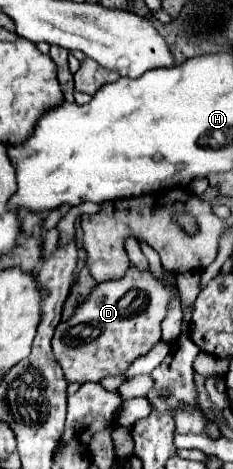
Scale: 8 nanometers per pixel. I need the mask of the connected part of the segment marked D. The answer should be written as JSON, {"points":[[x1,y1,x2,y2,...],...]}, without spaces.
{"points":[[130,266,130,270,126,272,126,278,120,280,112,280,112,282,102,282,98,284,90,298,78,306,76,314,68,320,58,324,56,334,52,338,52,348,54,348,54,356,58,360,58,364,62,366,64,378,66,382,78,382,78,384,86,384,86,382,98,382,104,376,112,376,112,374,124,374,126,368,142,354,146,354,158,340,160,340,160,322,166,316,166,308,168,308,168,300,174,292,178,292,176,288,176,278,174,274,166,274,166,280,170,282,170,286,158,282,150,272,138,272,134,266]]}

